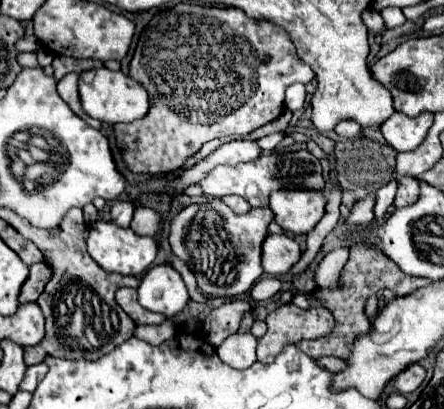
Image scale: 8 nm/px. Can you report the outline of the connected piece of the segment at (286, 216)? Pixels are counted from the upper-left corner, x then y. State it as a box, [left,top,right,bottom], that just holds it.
[269,190,325,234]

